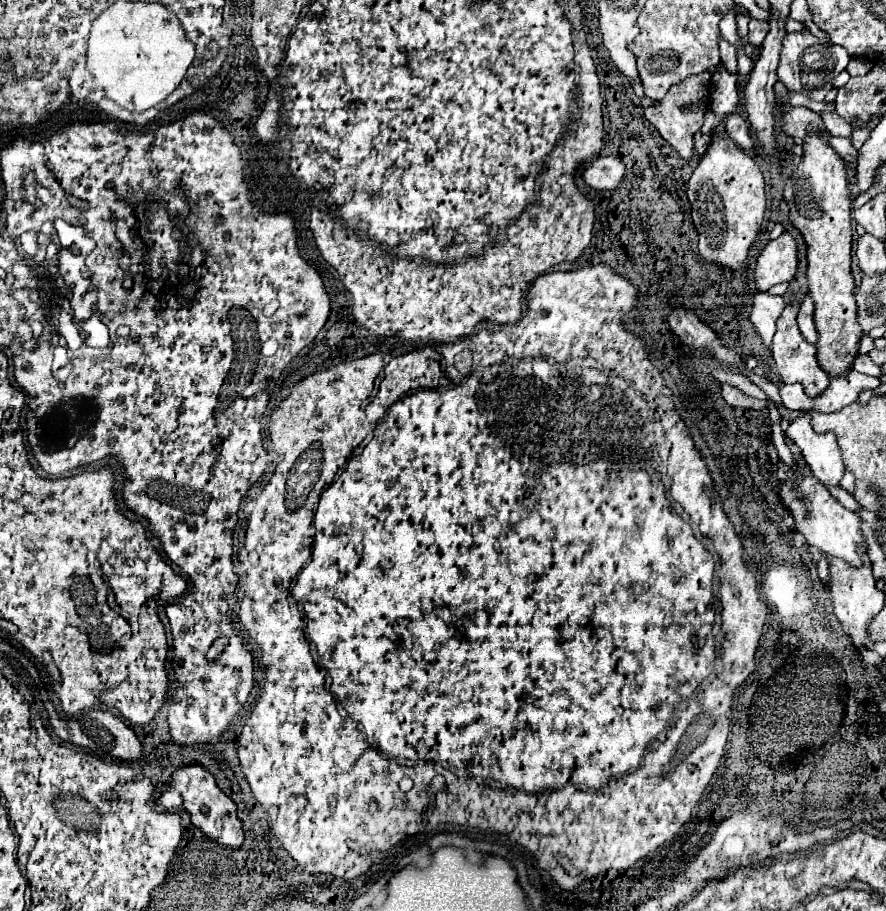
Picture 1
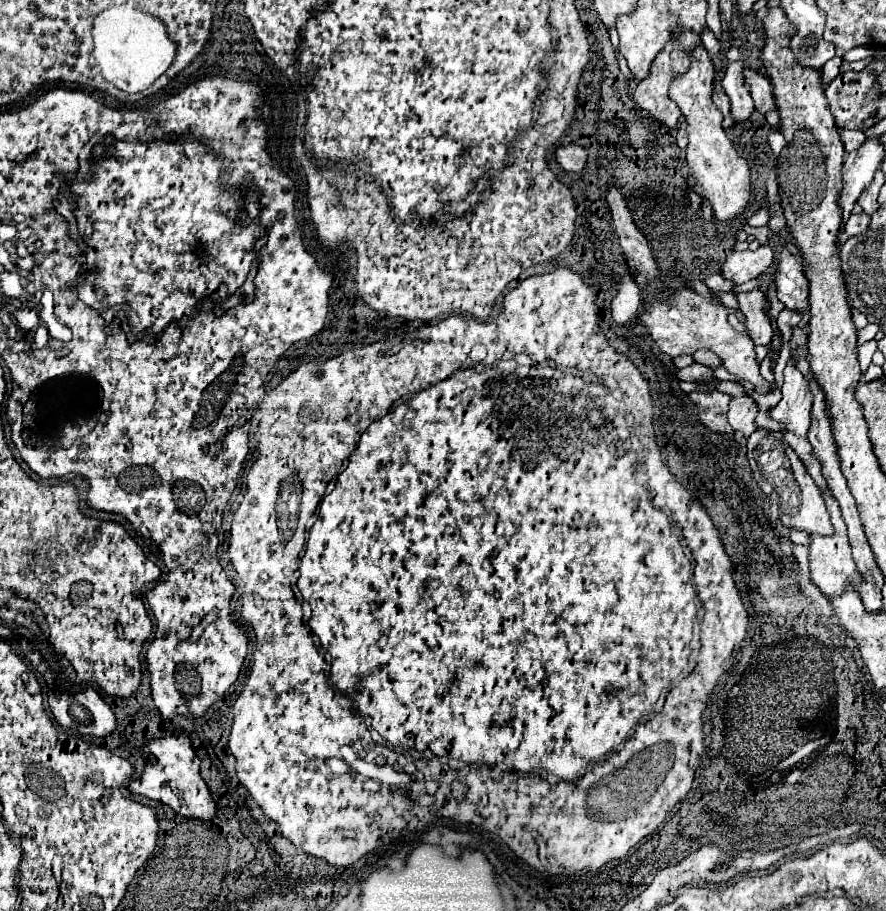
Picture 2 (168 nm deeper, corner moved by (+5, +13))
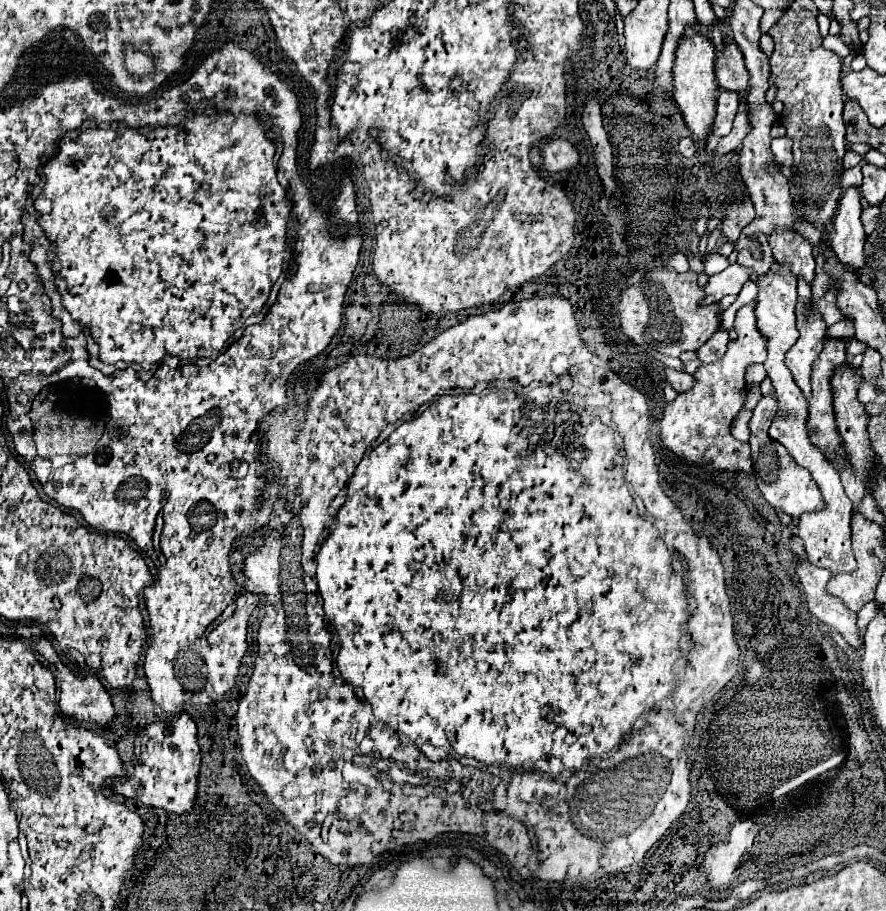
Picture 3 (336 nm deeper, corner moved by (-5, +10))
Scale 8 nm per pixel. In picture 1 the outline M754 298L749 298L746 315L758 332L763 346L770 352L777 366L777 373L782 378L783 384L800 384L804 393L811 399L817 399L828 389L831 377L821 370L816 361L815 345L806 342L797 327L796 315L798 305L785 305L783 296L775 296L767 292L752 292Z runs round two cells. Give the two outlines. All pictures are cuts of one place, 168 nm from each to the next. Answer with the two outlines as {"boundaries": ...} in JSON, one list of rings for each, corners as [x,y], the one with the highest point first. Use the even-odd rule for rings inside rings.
{"boundaries":[[[[752,292],[754,298],[749,298],[746,315],[758,332],[763,346],[771,351],[777,320],[785,308],[783,296],[775,296],[767,292]]],[[[785,305],[784,311],[777,320],[777,329],[776,333],[774,333],[770,354],[776,361],[777,373],[782,378],[783,384],[800,384],[809,398],[817,399],[818,396],[823,395],[823,392],[828,389],[831,377],[827,372],[821,370],[820,365],[818,365],[815,345],[806,342],[804,336],[801,336],[797,327],[797,312],[798,305]]]]}

